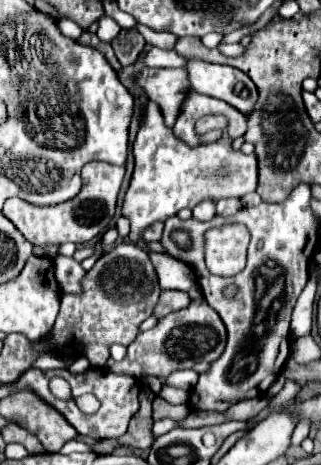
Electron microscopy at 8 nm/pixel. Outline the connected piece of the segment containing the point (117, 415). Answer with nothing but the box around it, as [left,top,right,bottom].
[16,368,142,440]

